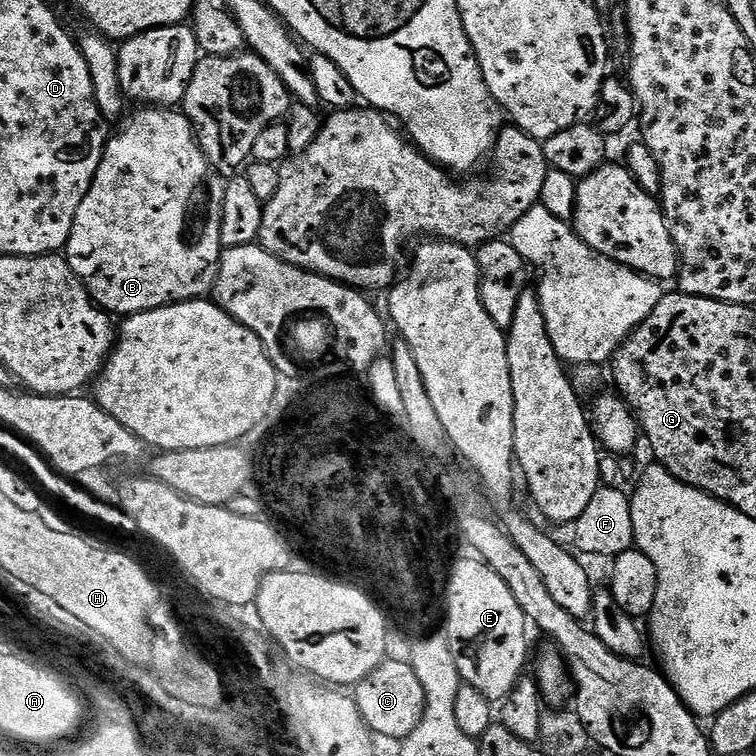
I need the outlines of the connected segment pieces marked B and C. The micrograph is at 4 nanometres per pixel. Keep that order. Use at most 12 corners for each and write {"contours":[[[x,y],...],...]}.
{"contours":[[[192,121],[109,135],[66,249],[120,318],[216,283],[225,177]],[[385,659],[354,699],[377,737],[403,742],[424,691],[407,659]]]}

